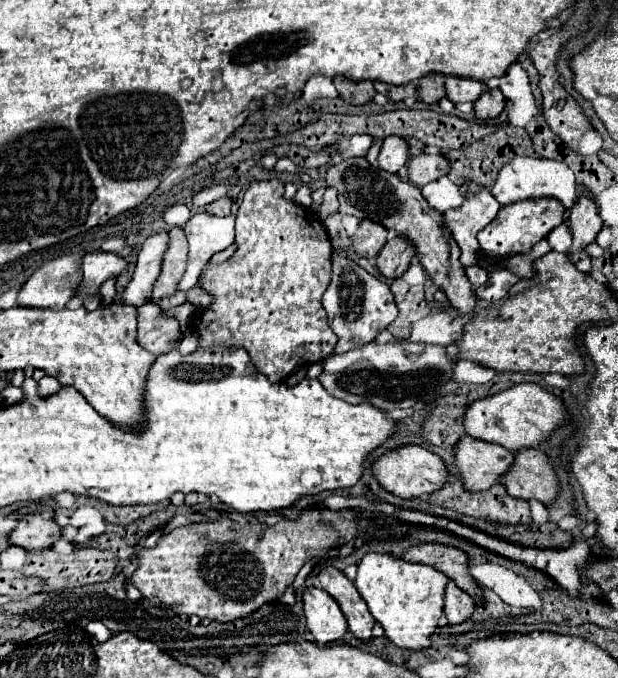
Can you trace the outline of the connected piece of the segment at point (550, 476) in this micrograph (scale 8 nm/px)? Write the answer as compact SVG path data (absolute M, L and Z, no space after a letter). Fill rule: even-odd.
M523 449L515 455L513 469L505 475L503 485L507 493L519 499L535 499L543 505L553 503L559 495L559 479L547 459L539 449Z

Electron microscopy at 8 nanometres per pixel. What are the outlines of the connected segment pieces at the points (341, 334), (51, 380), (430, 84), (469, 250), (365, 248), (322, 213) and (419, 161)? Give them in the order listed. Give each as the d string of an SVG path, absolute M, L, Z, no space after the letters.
M333 255L331 273L333 277L331 277L329 289L323 295L323 307L327 311L329 327L337 335L335 353L345 353L371 343L397 317L397 307L389 285L369 275L365 269L361 269L347 257Z
M45 375L45 377L39 381L39 393L41 393L43 397L47 397L47 395L51 395L51 393L57 393L59 389L61 389L61 385L59 385L59 381L57 381L55 377Z
M429 73L417 83L419 99L427 105L439 103L445 97L445 75L441 73Z
M481 187L479 191L467 191L461 207L445 213L445 225L453 231L453 237L461 247L461 263L465 267L479 261L477 233L497 217L499 209L501 205L495 197Z
M365 219L361 221L359 229L355 231L355 235L351 237L353 241L353 251L359 253L361 257L377 257L379 251L383 249L383 245L387 243L387 229Z
M327 187L325 189L325 195L323 195L323 205L317 209L317 215L321 219L325 219L329 213L335 213L339 209L339 201L337 201L337 191L333 191L333 187Z
M427 153L413 157L409 161L409 169L407 169L409 181L419 187L423 187L425 183L439 179L447 173L449 173L449 161L443 155L427 155Z

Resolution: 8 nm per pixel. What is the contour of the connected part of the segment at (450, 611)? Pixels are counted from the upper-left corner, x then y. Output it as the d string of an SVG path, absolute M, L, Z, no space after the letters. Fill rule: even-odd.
M449 581L445 593L445 617L449 625L459 625L467 621L473 615L473 611L475 611L475 601L453 581Z

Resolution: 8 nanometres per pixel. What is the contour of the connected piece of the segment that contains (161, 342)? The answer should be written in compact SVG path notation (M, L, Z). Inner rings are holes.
M149 301L137 307L137 321L139 321L137 343L143 349L151 351L153 355L161 355L179 347L181 335L179 323L175 317L165 317L157 303Z

